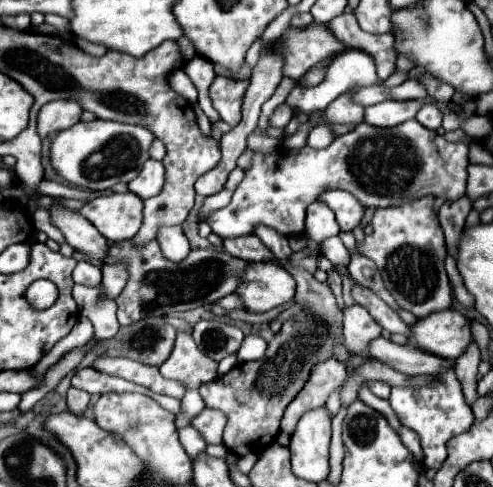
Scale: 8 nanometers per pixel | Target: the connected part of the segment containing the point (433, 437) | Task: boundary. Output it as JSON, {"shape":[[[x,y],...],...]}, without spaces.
{"shape":[[[445,371],[439,375],[439,381],[435,381],[433,385],[421,387],[421,389],[403,389],[403,387],[393,387],[389,403],[393,407],[393,411],[397,413],[397,417],[401,419],[401,423],[409,429],[413,429],[419,439],[421,439],[421,447],[423,447],[423,463],[429,469],[439,469],[445,459],[447,459],[447,441],[453,439],[455,435],[461,435],[465,431],[469,431],[469,427],[473,425],[475,417],[473,411],[467,407],[463,391],[459,387],[459,381],[455,377],[455,371]]]}

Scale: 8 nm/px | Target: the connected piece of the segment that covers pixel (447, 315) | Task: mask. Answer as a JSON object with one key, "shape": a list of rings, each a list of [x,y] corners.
{"shape":[[[453,309],[427,315],[425,319],[419,319],[411,329],[413,343],[417,347],[451,361],[463,355],[463,351],[473,341],[471,321]]]}

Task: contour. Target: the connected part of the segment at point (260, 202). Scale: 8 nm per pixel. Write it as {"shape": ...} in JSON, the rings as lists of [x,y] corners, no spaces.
{"shape":[[[411,119],[391,129],[377,129],[369,127],[365,123],[359,123],[355,131],[335,137],[333,143],[325,149],[311,149],[303,147],[297,155],[289,155],[285,149],[277,149],[275,153],[261,155],[255,151],[251,169],[245,171],[245,179],[239,183],[237,191],[233,193],[231,203],[225,209],[213,211],[207,217],[209,227],[219,237],[239,237],[249,235],[255,225],[263,223],[267,227],[273,227],[281,235],[301,235],[305,227],[305,209],[317,199],[317,195],[325,189],[343,189],[357,197],[363,207],[395,207],[405,203],[407,199],[419,199],[428,195],[445,197],[445,199],[459,199],[465,195],[467,185],[467,159],[469,145],[465,141],[451,143],[443,135],[429,131],[419,121]]]}

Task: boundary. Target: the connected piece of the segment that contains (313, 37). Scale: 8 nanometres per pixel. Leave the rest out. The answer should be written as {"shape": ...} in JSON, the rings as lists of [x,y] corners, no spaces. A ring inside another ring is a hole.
{"shape":[[[313,23],[301,31],[287,29],[283,35],[287,35],[287,47],[283,47],[287,61],[285,77],[291,79],[303,77],[313,65],[317,65],[325,57],[347,49],[333,37],[333,33],[327,31],[325,25],[319,23]]]}

